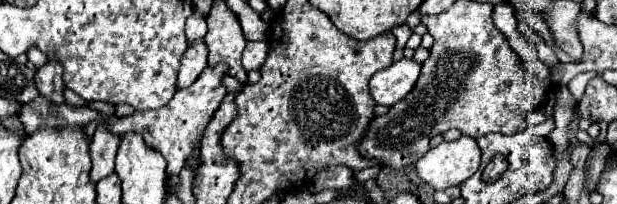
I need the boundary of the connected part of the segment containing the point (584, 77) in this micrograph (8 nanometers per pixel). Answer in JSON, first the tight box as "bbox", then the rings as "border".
{"bbox":[569,72,597,100],"border":[[[583,72],[583,74],[577,74],[577,76],[569,82],[569,92],[575,96],[575,100],[579,100],[579,98],[583,96],[587,82],[589,82],[591,78],[595,78],[595,76],[597,76],[597,74],[593,74],[593,72]]]}

